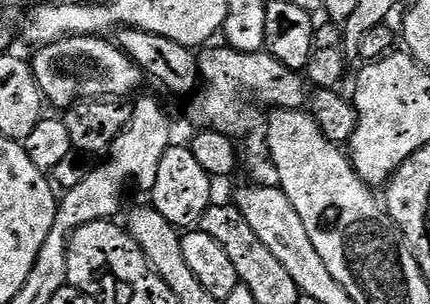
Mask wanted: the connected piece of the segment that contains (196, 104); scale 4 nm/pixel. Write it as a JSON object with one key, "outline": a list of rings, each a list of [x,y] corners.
{"outline":[[[214,47],[203,48],[196,57],[202,86],[189,98],[194,127],[215,129],[238,139],[257,119],[258,105],[270,105],[271,110],[307,108],[308,82],[299,70],[284,67],[280,59],[265,51],[241,53],[229,47],[210,48]]]}

